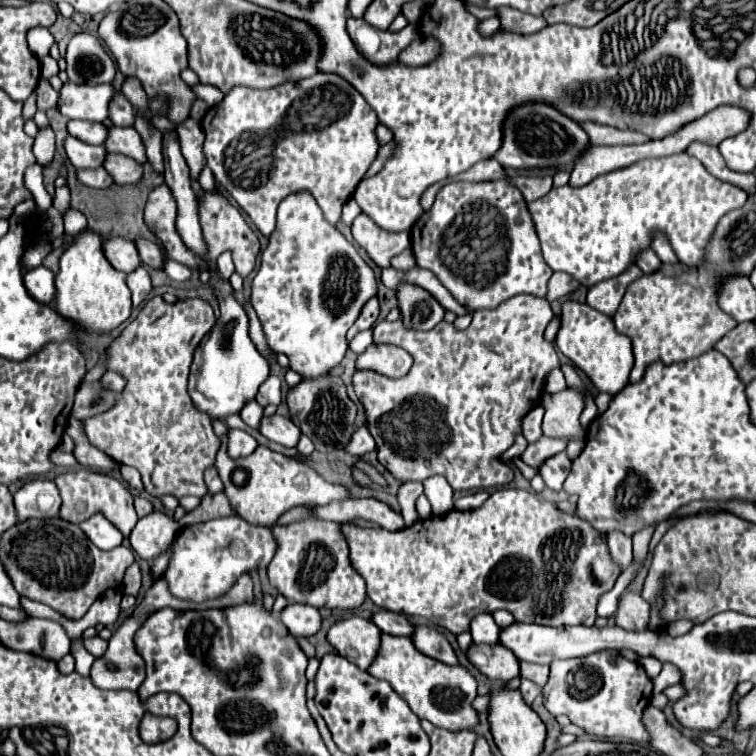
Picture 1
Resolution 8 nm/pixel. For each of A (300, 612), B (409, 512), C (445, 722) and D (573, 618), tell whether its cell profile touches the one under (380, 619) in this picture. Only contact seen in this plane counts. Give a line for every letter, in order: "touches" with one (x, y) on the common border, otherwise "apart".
A: apart
B: apart
C: touches (396, 635)
D: touches (396, 612)

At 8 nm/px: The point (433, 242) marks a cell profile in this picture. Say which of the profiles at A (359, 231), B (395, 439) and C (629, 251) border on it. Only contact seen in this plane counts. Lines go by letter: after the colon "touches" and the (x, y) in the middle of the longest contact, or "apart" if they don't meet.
A: touches (410, 239)
B: touches (509, 299)
C: touches (538, 239)

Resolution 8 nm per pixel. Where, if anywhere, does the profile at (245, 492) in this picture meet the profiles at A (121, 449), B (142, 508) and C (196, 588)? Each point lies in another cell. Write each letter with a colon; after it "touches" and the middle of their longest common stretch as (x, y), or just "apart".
A: touches (215, 455)
B: apart
C: touches (250, 522)

